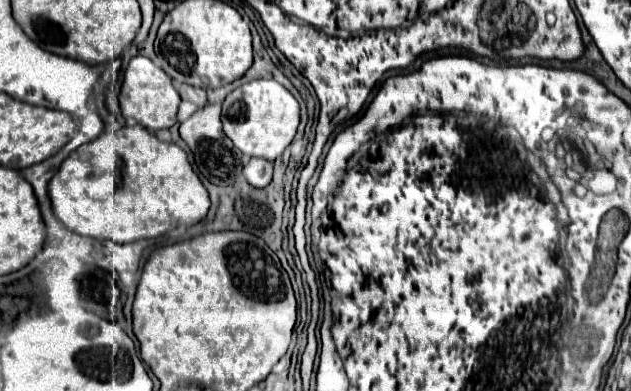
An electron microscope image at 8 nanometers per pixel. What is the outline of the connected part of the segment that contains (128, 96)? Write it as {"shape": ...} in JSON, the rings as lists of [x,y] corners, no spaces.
{"shape":[[[133,56],[125,70],[125,76],[123,76],[119,102],[121,102],[121,114],[125,120],[133,118],[137,124],[155,132],[159,128],[171,128],[175,124],[179,94],[173,88],[171,78],[159,66],[155,66],[145,56]]]}

